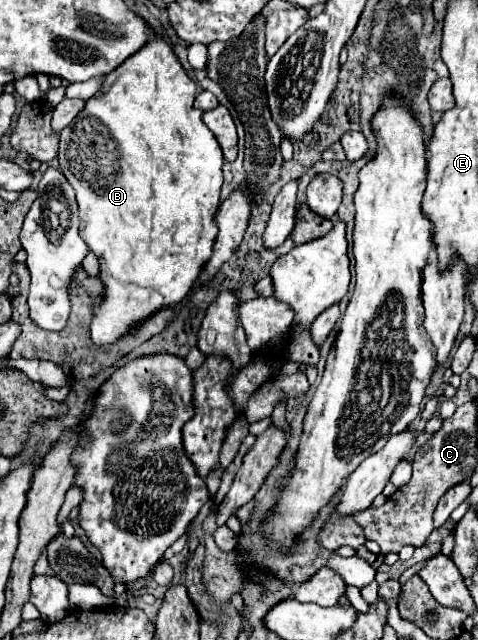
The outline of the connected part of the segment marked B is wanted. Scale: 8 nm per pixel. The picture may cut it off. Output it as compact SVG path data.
M155 35L151 41L145 43L143 49L133 53L117 69L113 69L111 73L107 73L103 77L101 89L91 99L87 99L85 107L79 111L79 115L73 119L73 123L61 131L61 145L59 145L59 155L57 155L59 169L63 171L63 175L67 177L67 181L71 183L71 187L77 193L79 217L81 217L79 233L85 239L85 243L89 245L89 249L93 249L93 253L99 257L101 279L105 283L103 305L99 305L95 309L95 319L91 323L91 339L97 345L117 341L131 325L135 325L135 321L149 317L163 305L173 305L173 303L181 301L189 293L193 281L197 279L201 265L205 265L205 261L211 257L211 247L213 247L213 239L217 233L213 215L219 207L219 193L221 193L221 185L223 185L223 171L221 171L223 153L219 149L217 139L213 137L213 133L207 129L207 125L201 119L203 111L195 109L193 101L195 101L195 83L187 77L181 61L173 49L173 43L169 43L163 35Z

